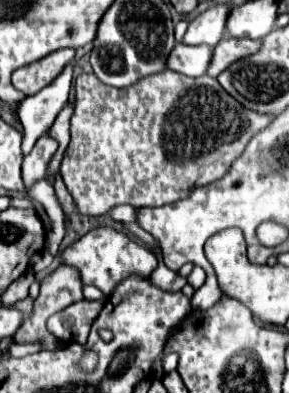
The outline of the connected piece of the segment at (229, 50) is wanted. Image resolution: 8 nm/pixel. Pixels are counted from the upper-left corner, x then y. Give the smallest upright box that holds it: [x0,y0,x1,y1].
[207,38,259,78]

